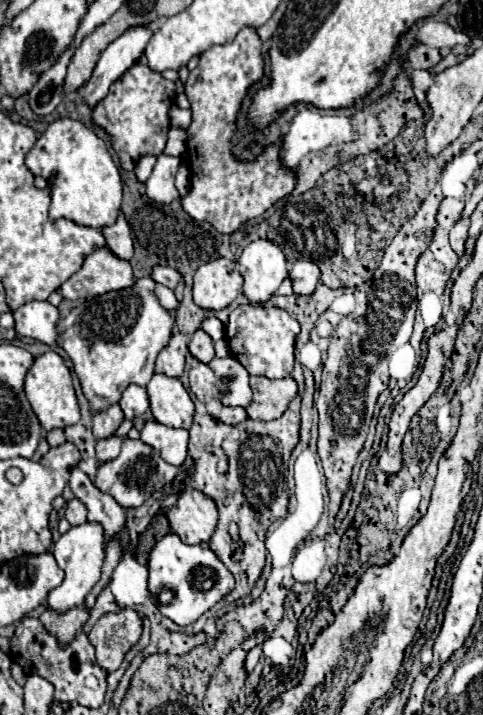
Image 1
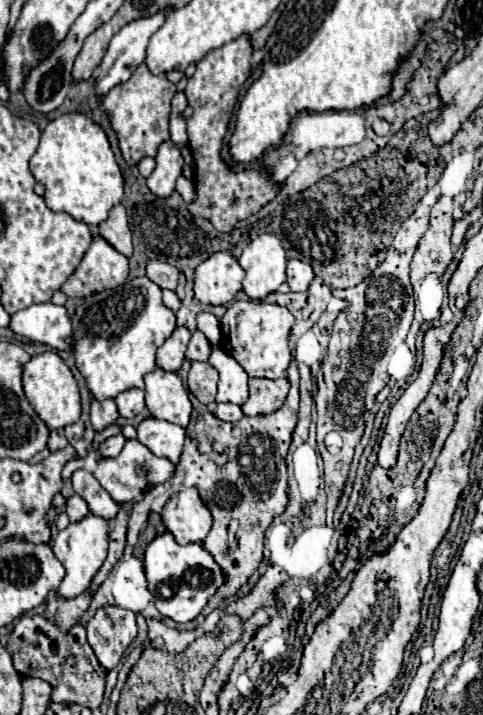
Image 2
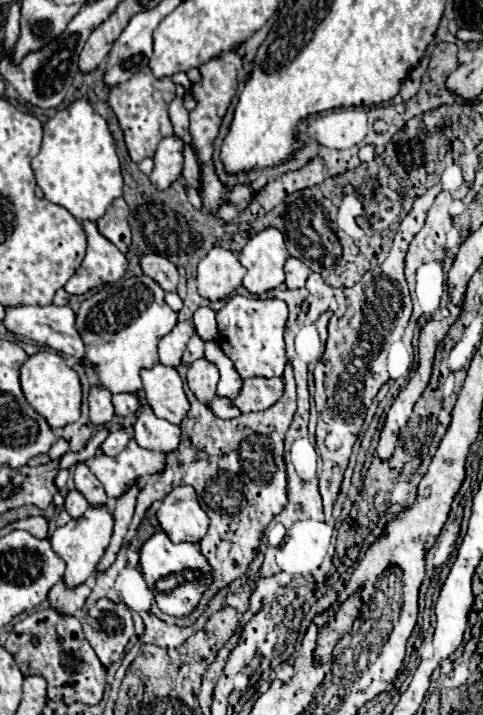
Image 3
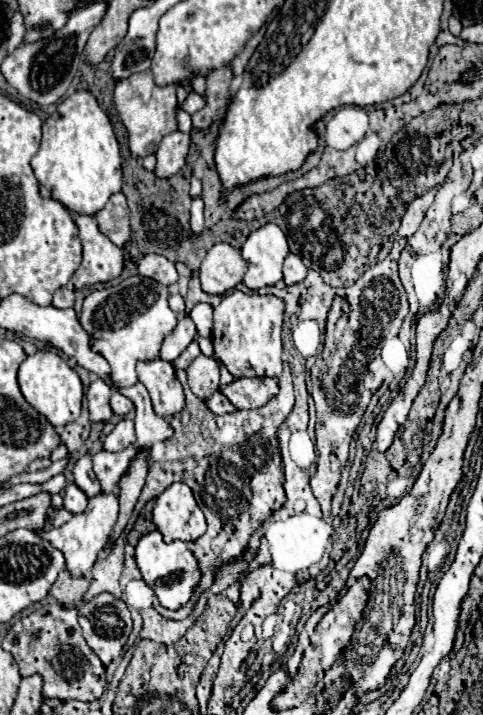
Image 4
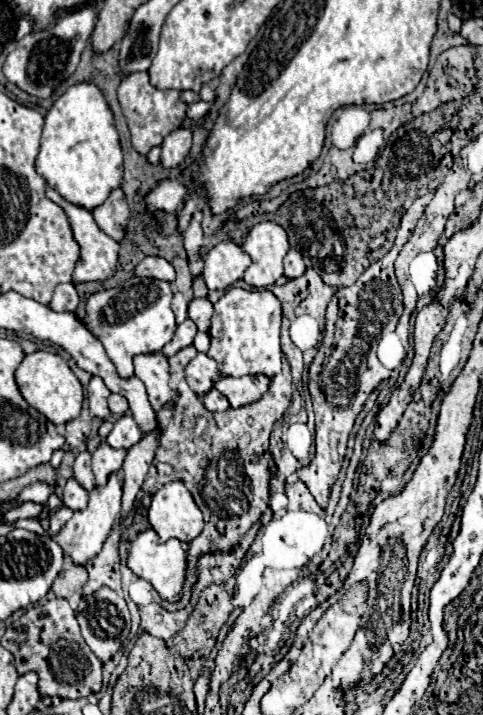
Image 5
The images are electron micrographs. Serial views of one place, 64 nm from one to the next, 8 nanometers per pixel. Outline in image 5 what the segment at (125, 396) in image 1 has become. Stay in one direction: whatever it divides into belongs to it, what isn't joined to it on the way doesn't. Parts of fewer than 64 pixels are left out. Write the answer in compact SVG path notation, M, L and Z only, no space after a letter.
M110 394L110 398L108 398L108 408L110 408L112 414L122 416L124 412L128 412L128 400L126 400L124 396L120 396L120 394Z

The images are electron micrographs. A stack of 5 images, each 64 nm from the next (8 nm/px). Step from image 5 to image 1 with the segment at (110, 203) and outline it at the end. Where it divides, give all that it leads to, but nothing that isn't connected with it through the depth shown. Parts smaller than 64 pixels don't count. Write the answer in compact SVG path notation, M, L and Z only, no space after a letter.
M120 212L120 216L116 218L116 222L112 226L104 226L102 234L106 238L106 246L124 260L130 260L134 254L134 246L132 246L132 232L130 226L124 218L124 214Z

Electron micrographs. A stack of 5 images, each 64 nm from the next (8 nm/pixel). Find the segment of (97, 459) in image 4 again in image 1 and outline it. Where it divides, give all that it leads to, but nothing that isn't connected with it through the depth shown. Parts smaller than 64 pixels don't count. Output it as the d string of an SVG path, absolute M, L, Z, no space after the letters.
M124 438L120 456L114 458L114 460L110 460L110 462L100 464L100 468L96 472L96 486L102 492L110 494L120 506L124 506L124 508L136 508L136 506L144 504L166 482L172 482L172 478L176 474L178 474L178 468L172 466L172 464L168 464L168 462L164 462L154 448L150 448L142 440Z

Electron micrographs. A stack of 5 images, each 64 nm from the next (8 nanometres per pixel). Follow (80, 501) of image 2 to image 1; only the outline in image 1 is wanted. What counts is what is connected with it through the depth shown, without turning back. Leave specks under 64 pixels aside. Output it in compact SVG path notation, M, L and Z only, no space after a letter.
M74 498L74 500L70 500L70 502L66 504L64 516L66 516L66 520L70 522L70 526L84 524L84 522L86 522L86 508L84 508L84 504L82 504L78 498Z

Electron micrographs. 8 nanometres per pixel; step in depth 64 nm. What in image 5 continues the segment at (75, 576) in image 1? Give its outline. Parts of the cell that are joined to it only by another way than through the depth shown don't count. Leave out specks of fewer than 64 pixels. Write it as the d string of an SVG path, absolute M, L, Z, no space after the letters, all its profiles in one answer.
M118 470L112 472L112 476L108 476L108 482L104 486L96 486L90 492L88 506L84 510L74 512L74 516L66 522L66 526L52 538L62 546L62 550L68 556L72 556L76 564L86 564L90 558L94 558L100 552L114 522L120 518L120 500L122 500L122 484L120 484L120 470Z

